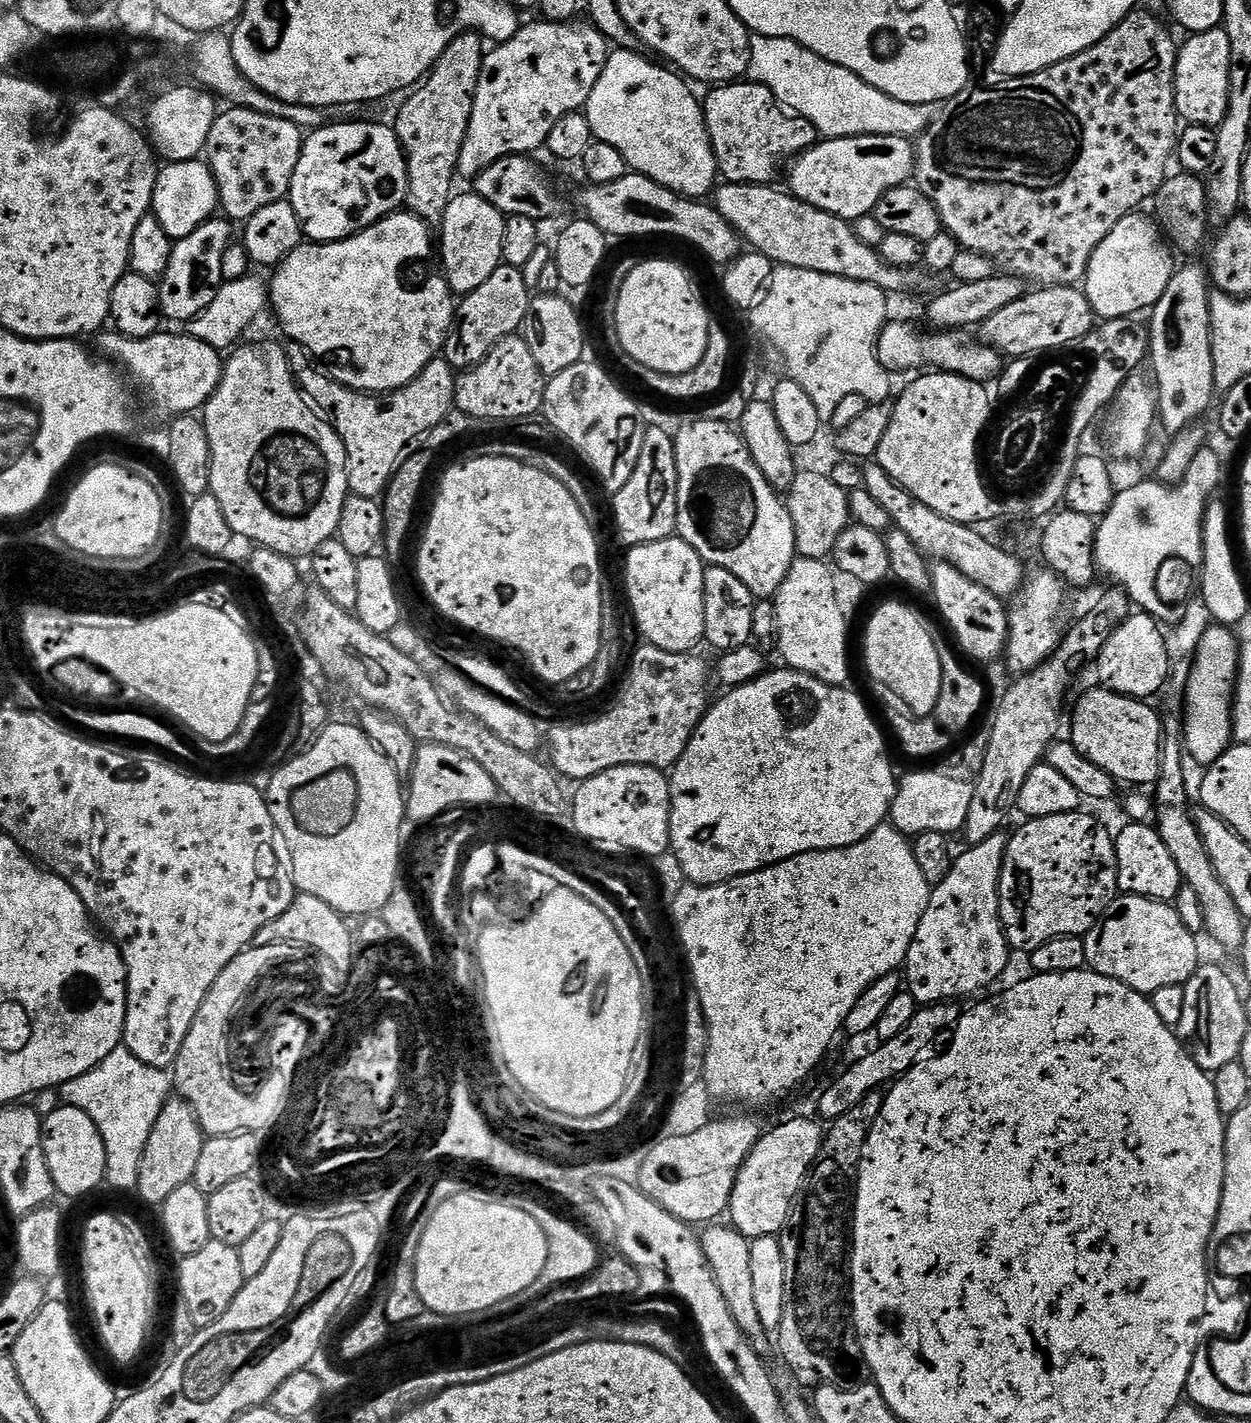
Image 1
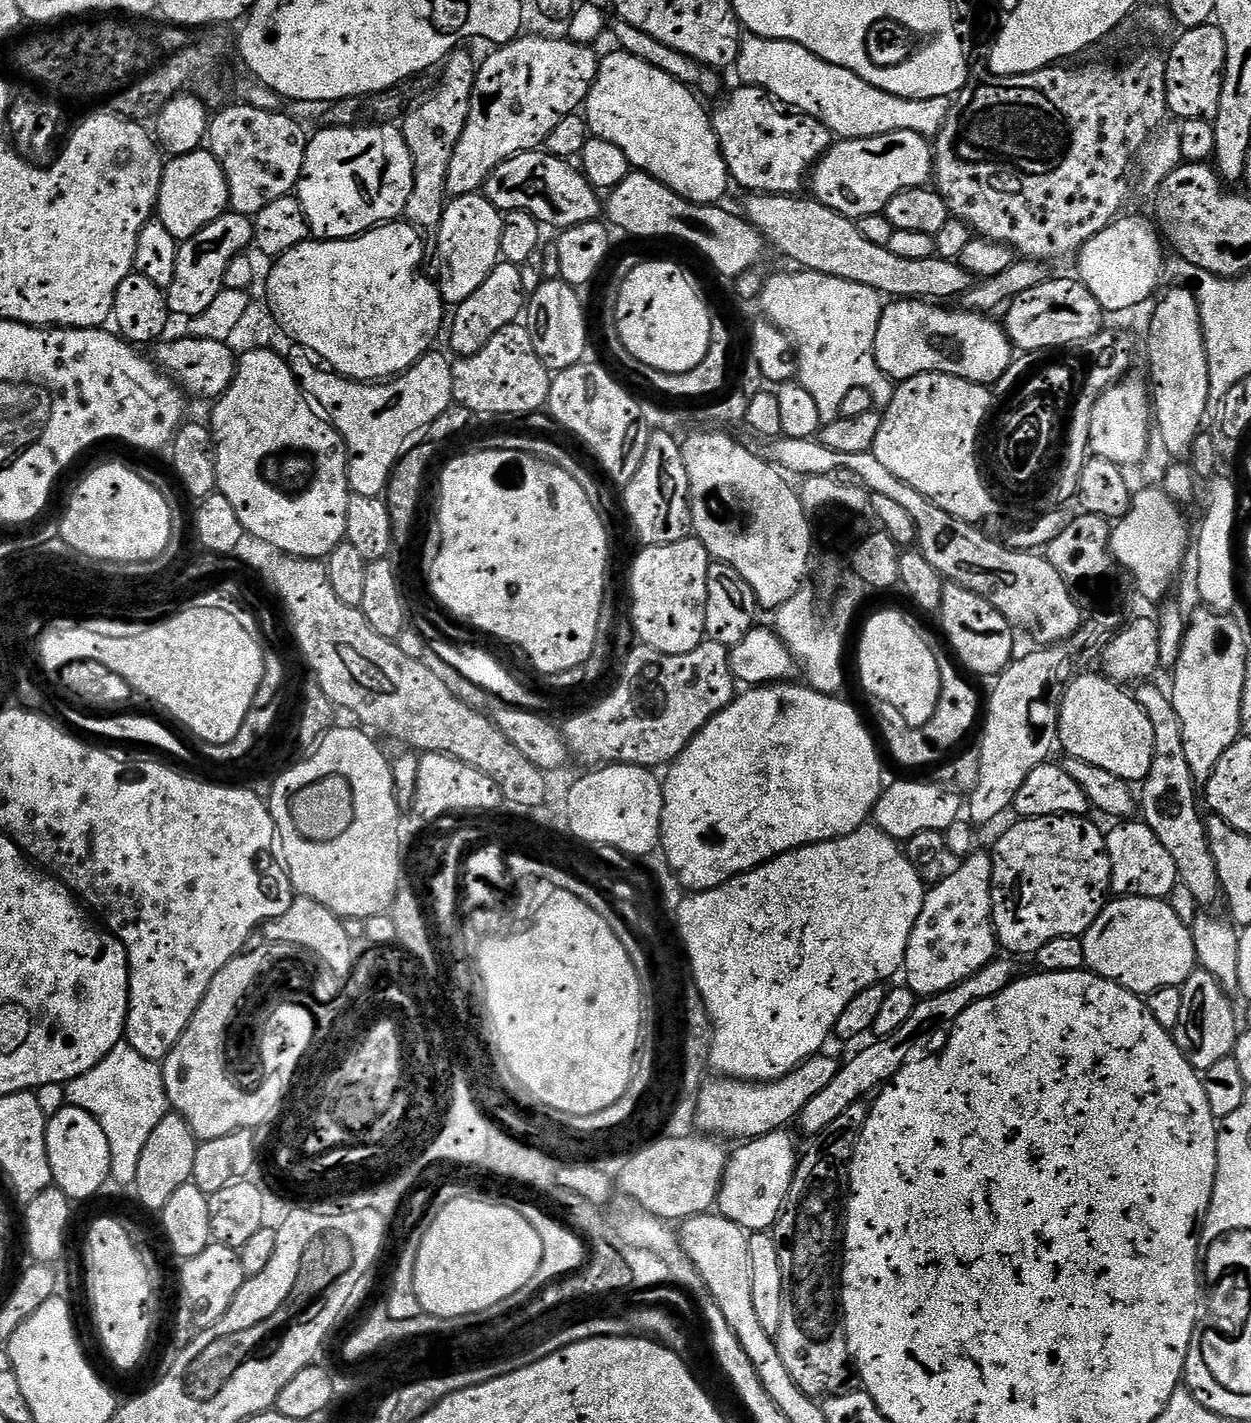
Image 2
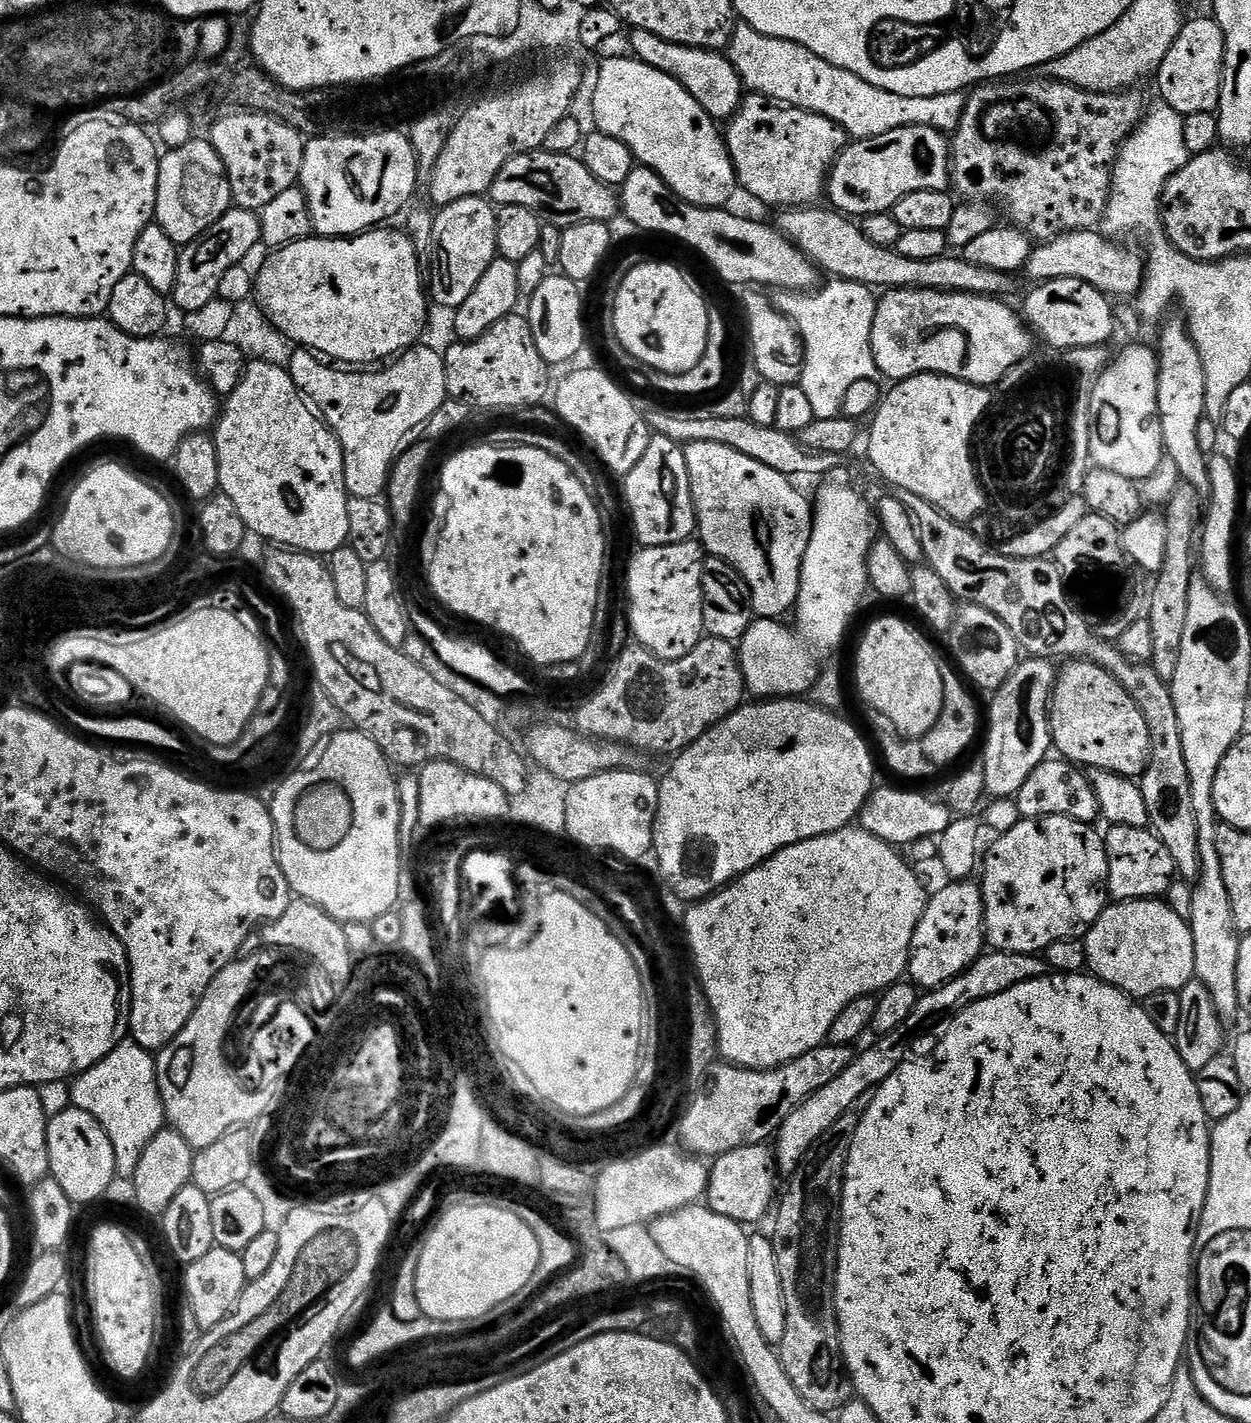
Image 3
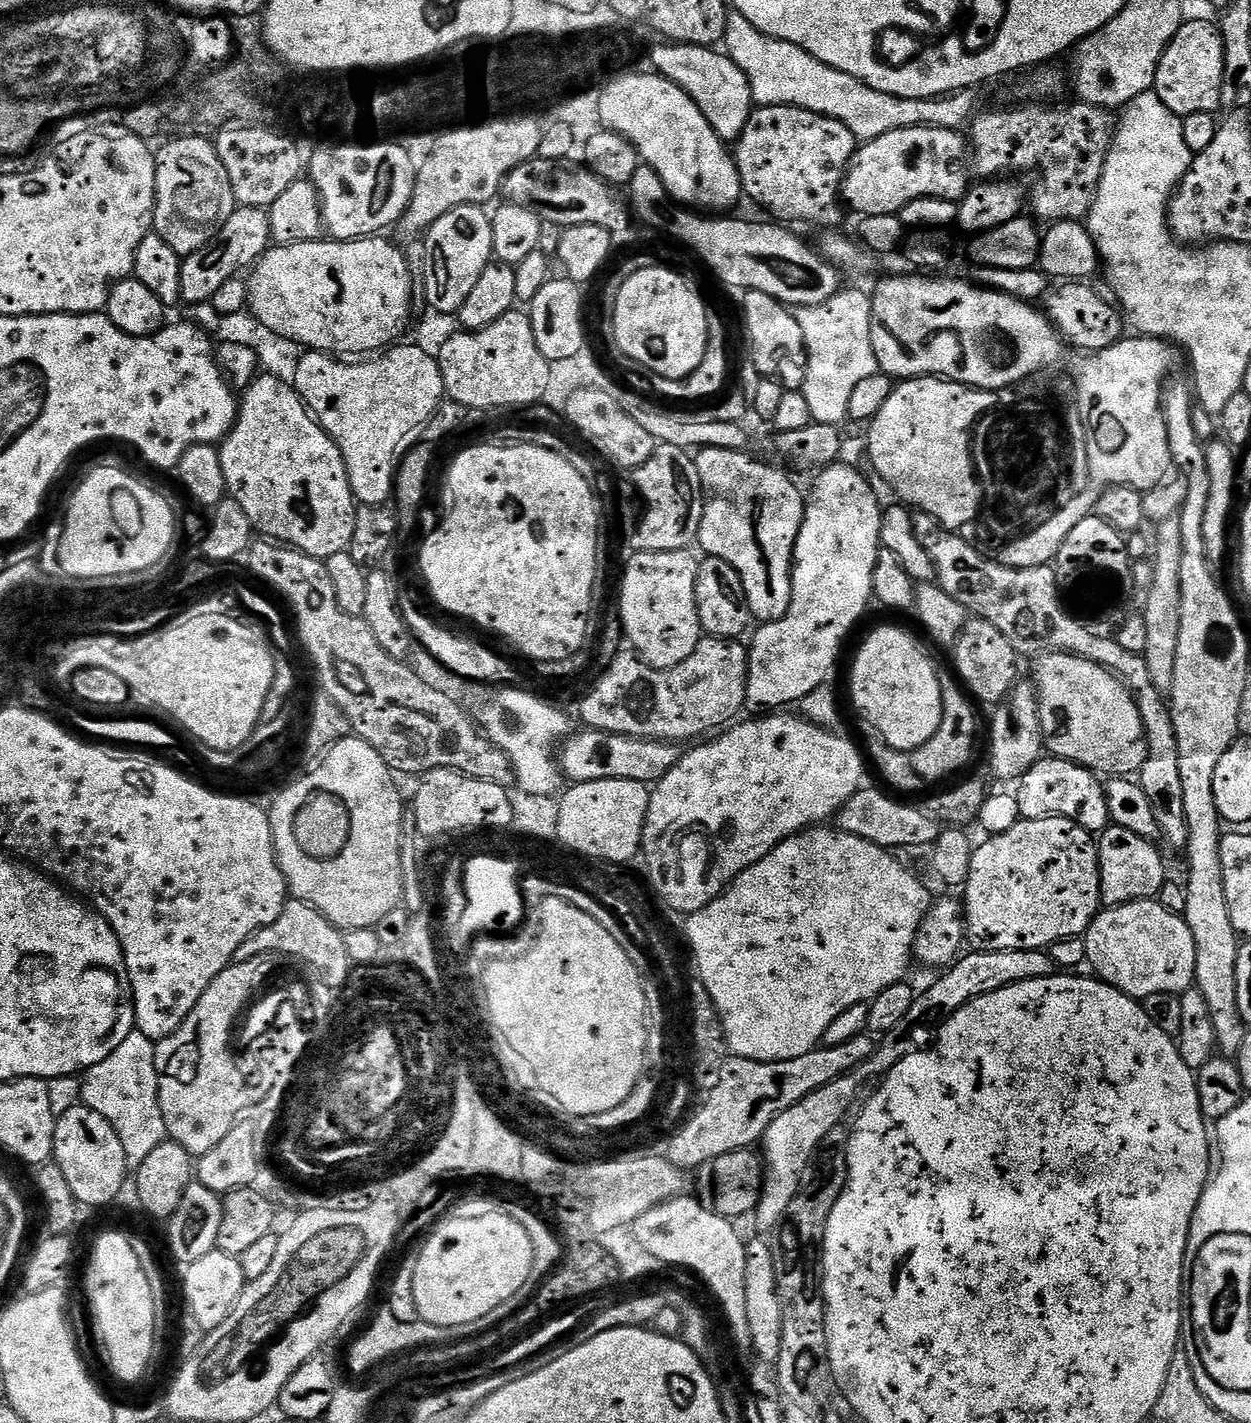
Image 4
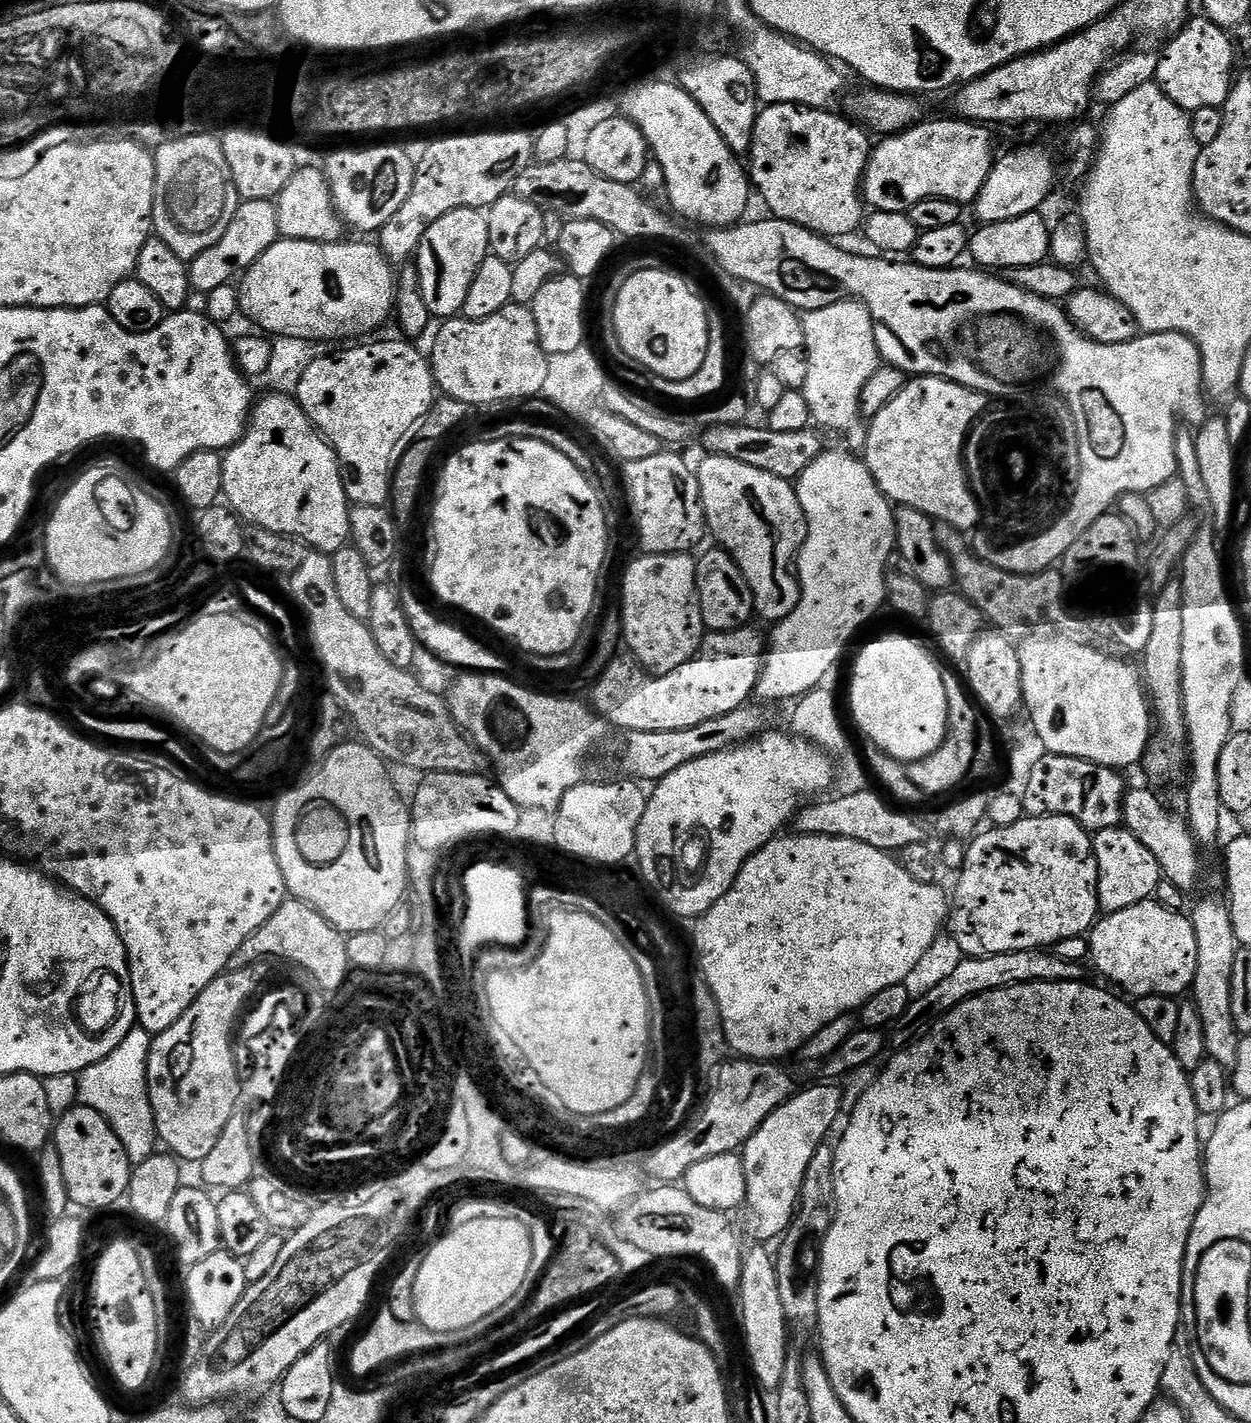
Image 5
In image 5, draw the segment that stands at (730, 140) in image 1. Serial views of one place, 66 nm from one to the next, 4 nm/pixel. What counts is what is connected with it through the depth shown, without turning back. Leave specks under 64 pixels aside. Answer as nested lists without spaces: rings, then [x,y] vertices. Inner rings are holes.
[[[770,104],[761,107],[754,122],[746,168],[750,173],[751,187],[760,191],[765,206],[772,211],[769,213],[775,219],[797,224],[825,238],[852,236],[861,231],[866,215],[866,201],[862,195],[864,171],[868,159],[872,157],[874,140],[859,123],[845,116],[835,116],[832,110],[807,108],[801,104]]]

